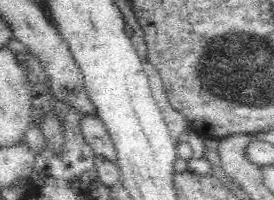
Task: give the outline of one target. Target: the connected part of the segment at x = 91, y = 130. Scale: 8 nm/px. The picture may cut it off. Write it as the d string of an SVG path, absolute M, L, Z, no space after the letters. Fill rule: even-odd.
M88 113L83 114L80 127L85 140L93 148L96 156L103 156L114 164L117 163L117 152L115 152L113 140L105 124L98 117Z

